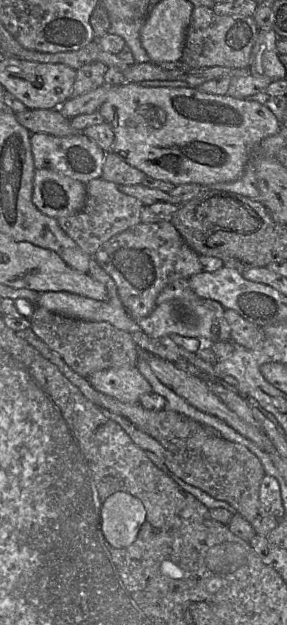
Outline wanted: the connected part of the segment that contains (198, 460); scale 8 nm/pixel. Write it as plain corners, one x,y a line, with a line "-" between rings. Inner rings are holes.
32,329
17,332
44,358
56,365
63,375
108,418
115,421
143,451
151,451
186,483
225,501
250,523
259,516
259,497
262,480
266,476
258,457
248,448
225,440
215,429
175,411
148,410
139,403
124,403
96,390
87,378
72,370
63,358
49,348

